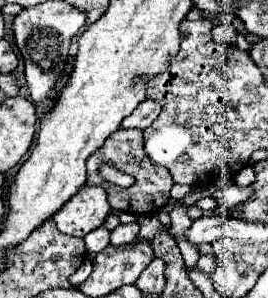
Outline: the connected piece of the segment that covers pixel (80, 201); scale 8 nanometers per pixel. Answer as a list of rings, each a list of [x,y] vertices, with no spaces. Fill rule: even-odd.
[[[85,185],[53,215],[53,221],[61,233],[85,237],[89,231],[101,227],[109,213],[107,191],[103,187]]]

